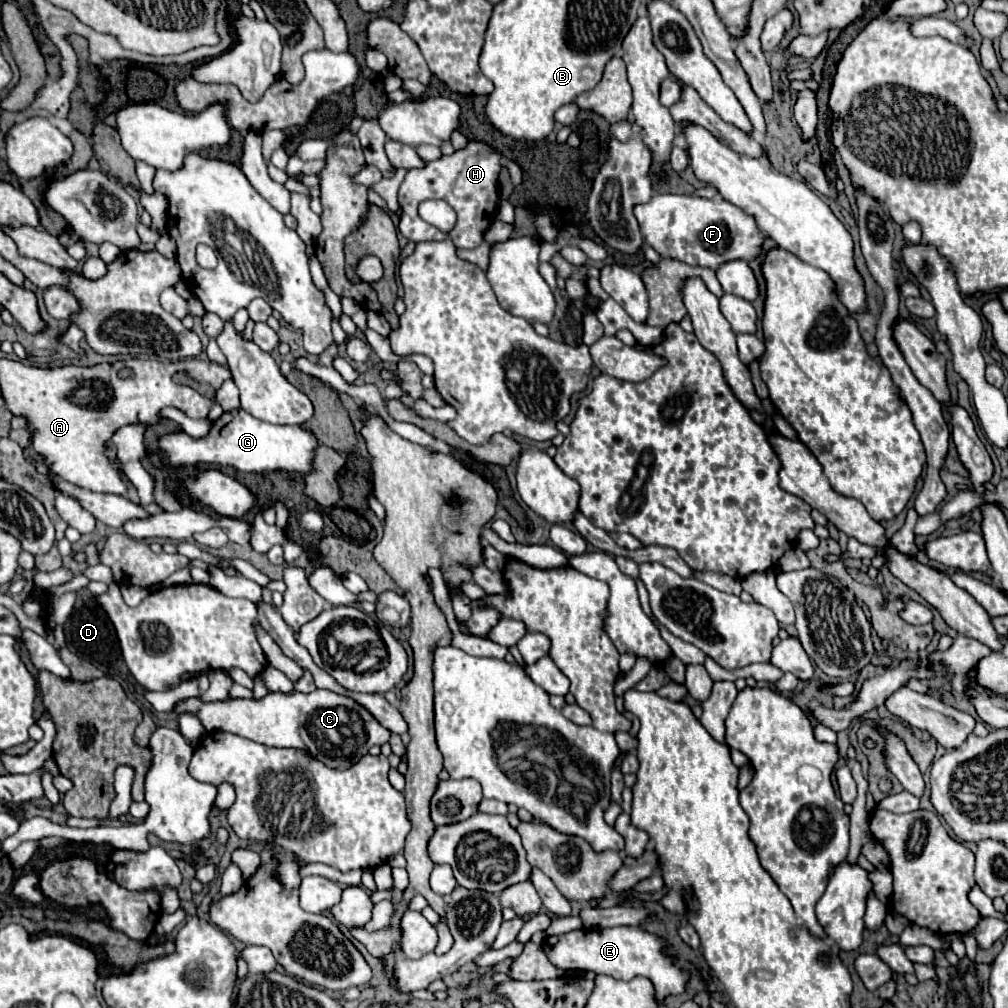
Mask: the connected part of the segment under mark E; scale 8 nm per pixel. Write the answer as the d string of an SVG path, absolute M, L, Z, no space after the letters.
M610 927L604 931L570 931L560 937L548 937L544 943L544 953L550 963L558 969L580 969L594 971L598 975L608 975L620 981L630 981L636 975L648 977L656 987L656 997L664 1001L666 995L678 995L684 991L688 973L678 969L670 957L662 953L662 941L638 927Z

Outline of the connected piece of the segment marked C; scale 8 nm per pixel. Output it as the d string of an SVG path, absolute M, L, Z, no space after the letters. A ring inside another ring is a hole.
M314 689L310 693L270 691L262 699L228 697L222 701L202 701L200 697L188 697L174 705L174 713L196 715L210 733L230 731L270 747L308 749L308 753L328 767L340 769L356 763L372 745L384 745L390 739L390 731L382 727L358 701L330 689ZM294 733L302 737L304 745L294 745Z

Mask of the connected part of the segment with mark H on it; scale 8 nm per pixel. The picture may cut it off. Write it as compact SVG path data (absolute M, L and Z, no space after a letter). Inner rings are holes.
M468 141L464 149L454 151L452 155L442 155L436 161L426 161L420 169L410 169L400 185L398 201L400 201L400 233L414 241L442 241L452 239L458 249L474 249L480 245L484 231L496 217L498 205L498 175L500 175L500 153L484 141ZM424 199L442 199L446 201L458 215L452 231L444 233L434 225L426 223L418 215L418 205Z

